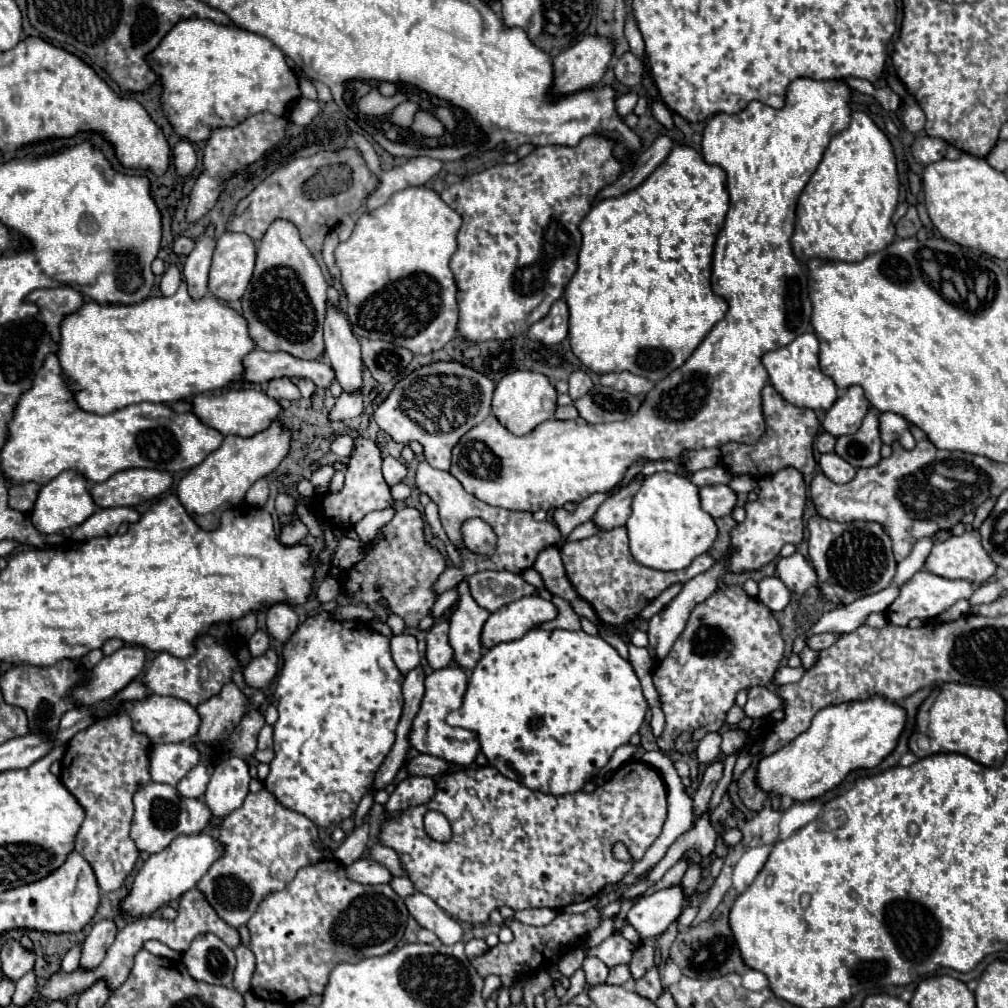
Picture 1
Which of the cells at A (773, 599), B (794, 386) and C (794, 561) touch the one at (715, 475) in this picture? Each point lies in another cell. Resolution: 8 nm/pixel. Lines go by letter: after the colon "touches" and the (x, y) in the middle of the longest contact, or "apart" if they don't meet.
A: apart
B: apart
C: apart

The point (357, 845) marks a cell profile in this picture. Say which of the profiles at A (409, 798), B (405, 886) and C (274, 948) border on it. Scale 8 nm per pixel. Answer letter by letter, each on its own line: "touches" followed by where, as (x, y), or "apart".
A: apart
B: apart
C: touches (339, 861)

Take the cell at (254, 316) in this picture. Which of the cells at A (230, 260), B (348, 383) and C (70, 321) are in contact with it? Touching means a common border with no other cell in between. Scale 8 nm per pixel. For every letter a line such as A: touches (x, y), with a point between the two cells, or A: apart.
A: touches (252, 273)
B: touches (323, 330)
C: touches (248, 329)

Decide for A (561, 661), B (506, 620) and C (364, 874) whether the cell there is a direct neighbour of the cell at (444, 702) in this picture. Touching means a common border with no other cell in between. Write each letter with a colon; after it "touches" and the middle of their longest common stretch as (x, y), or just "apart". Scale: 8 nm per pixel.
A: touches (457, 710)
B: apart
C: apart

